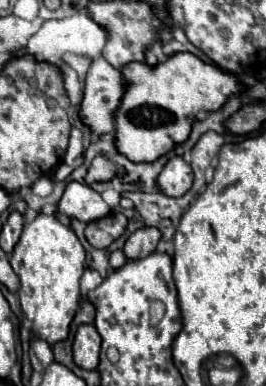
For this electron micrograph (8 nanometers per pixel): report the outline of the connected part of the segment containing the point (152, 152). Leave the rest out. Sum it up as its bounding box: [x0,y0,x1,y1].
[113,53,247,163]

